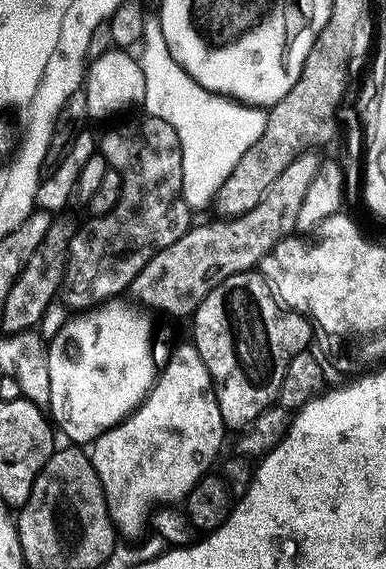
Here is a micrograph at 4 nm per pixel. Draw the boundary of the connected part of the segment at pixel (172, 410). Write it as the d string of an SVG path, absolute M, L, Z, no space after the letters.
M187 354L184 360L176 364L174 361L163 373L157 394L153 394L149 406L145 406L137 418L90 437L91 448L88 447L86 453L93 466L97 466L97 474L101 474L118 537L131 547L147 545L149 538L159 533L161 514L180 507L190 497L193 482L197 482L199 475L214 461L211 459L222 440L225 440L225 433L217 410L215 390L207 381L199 359L194 354Z

